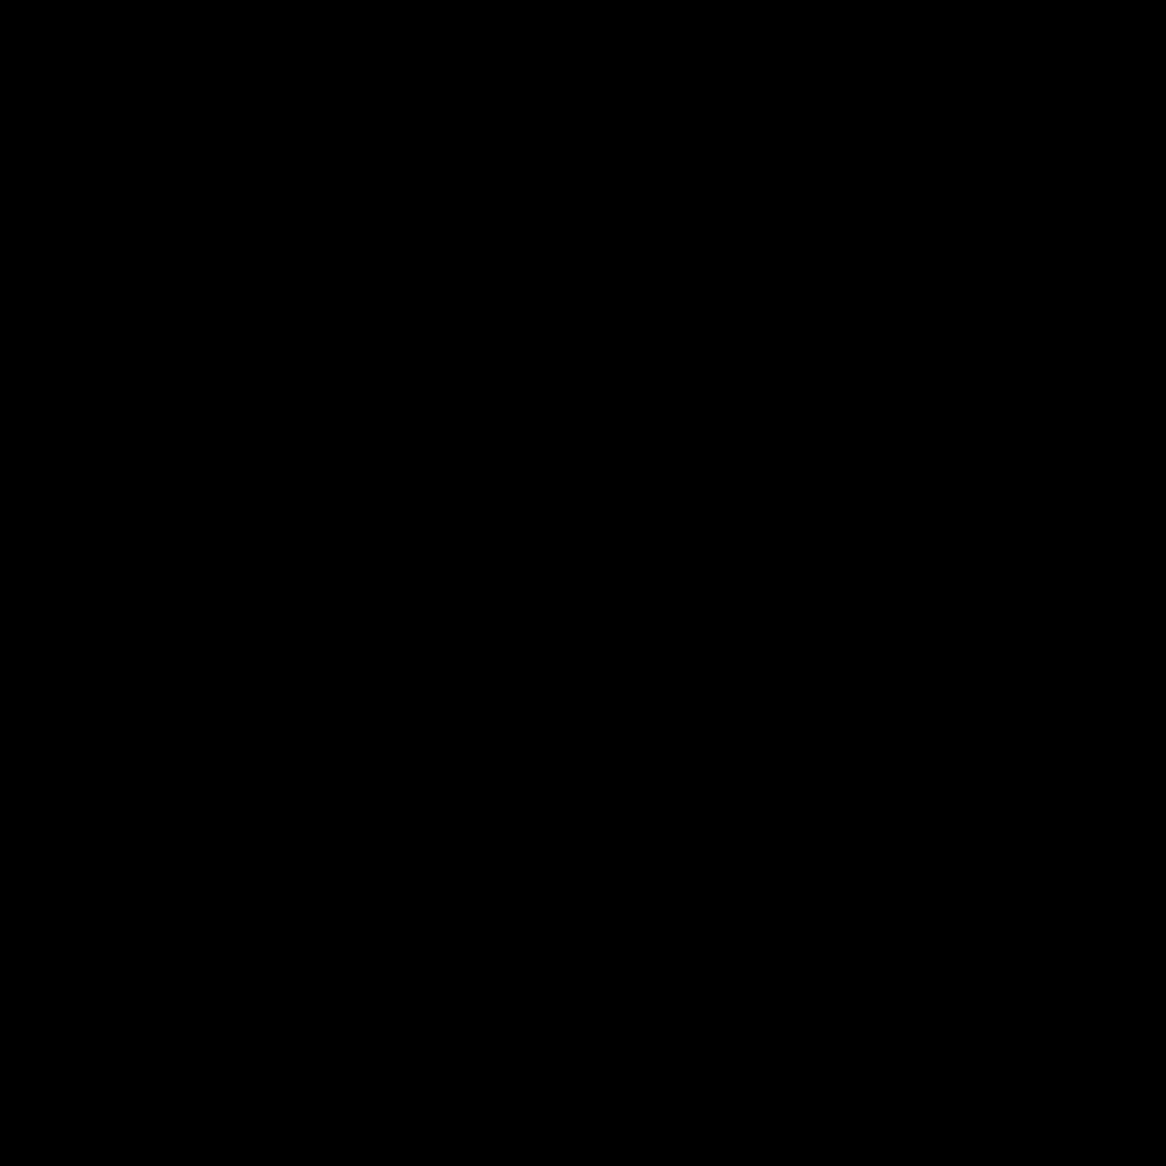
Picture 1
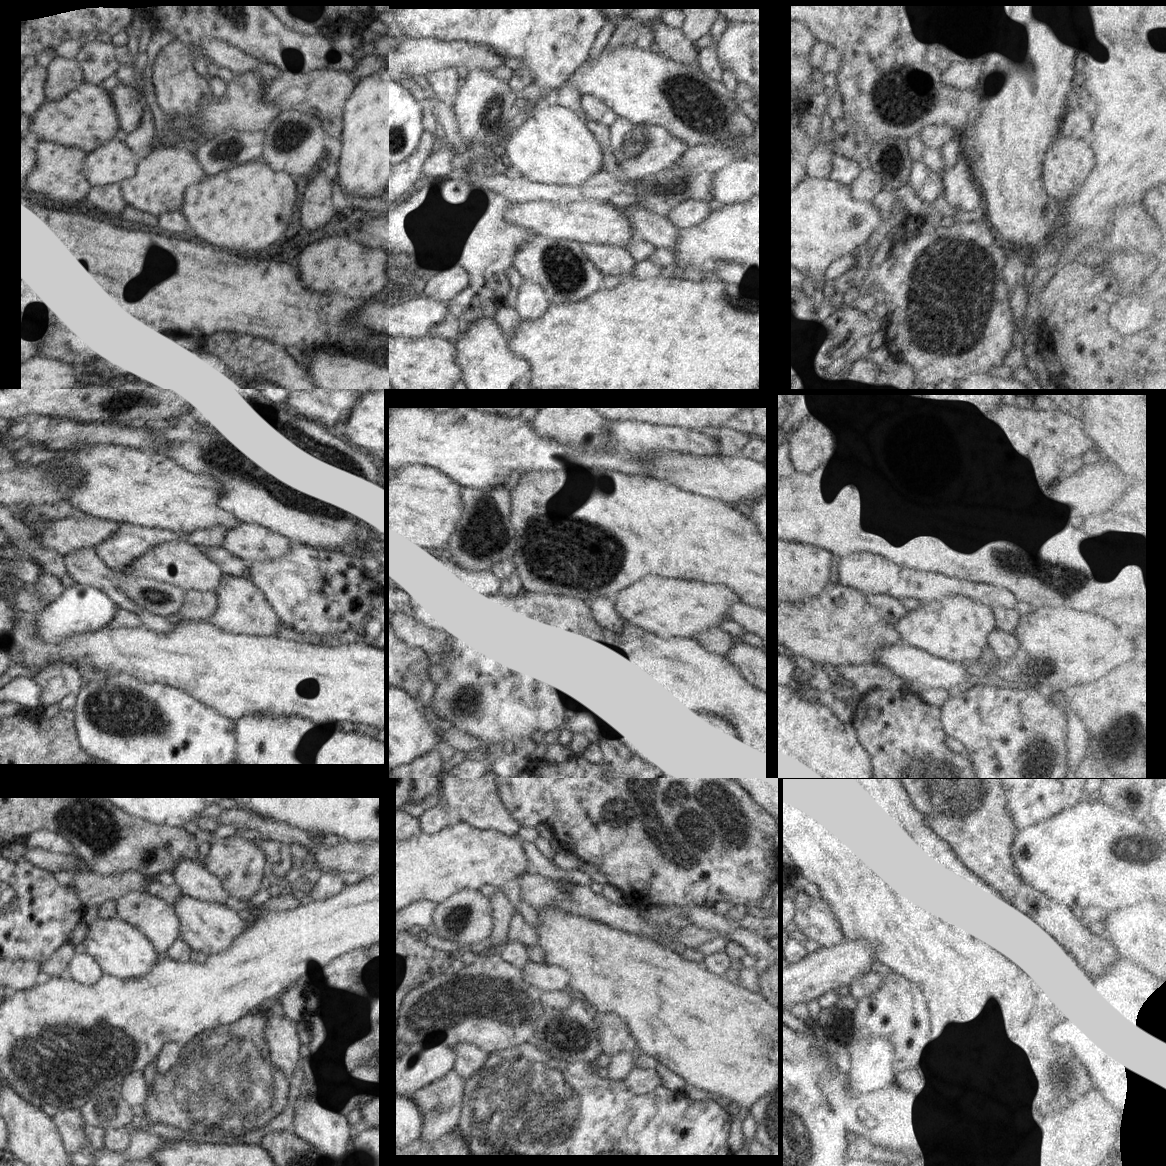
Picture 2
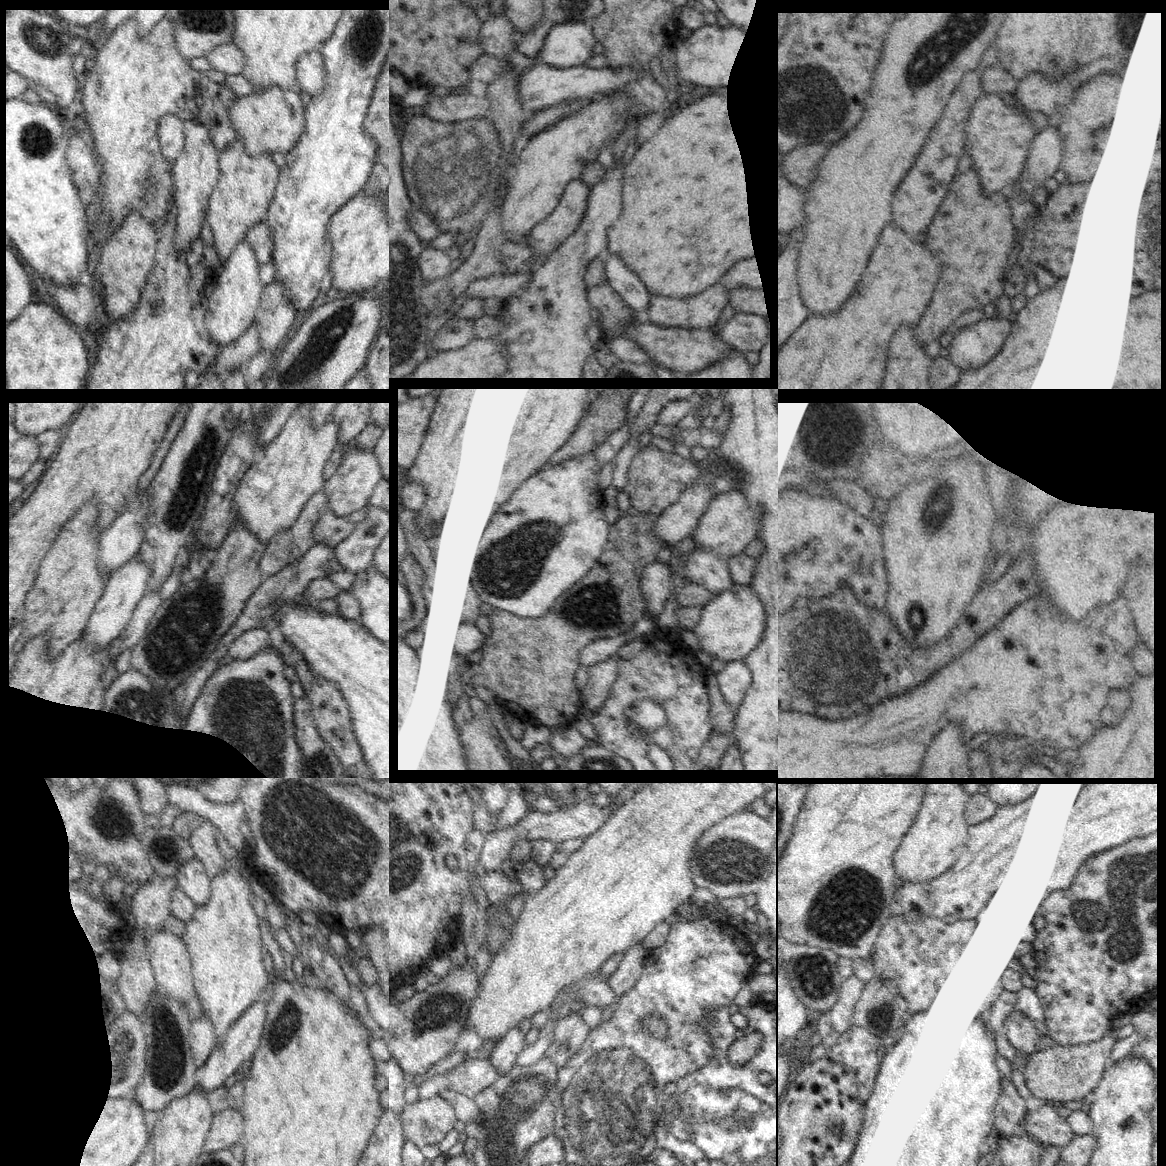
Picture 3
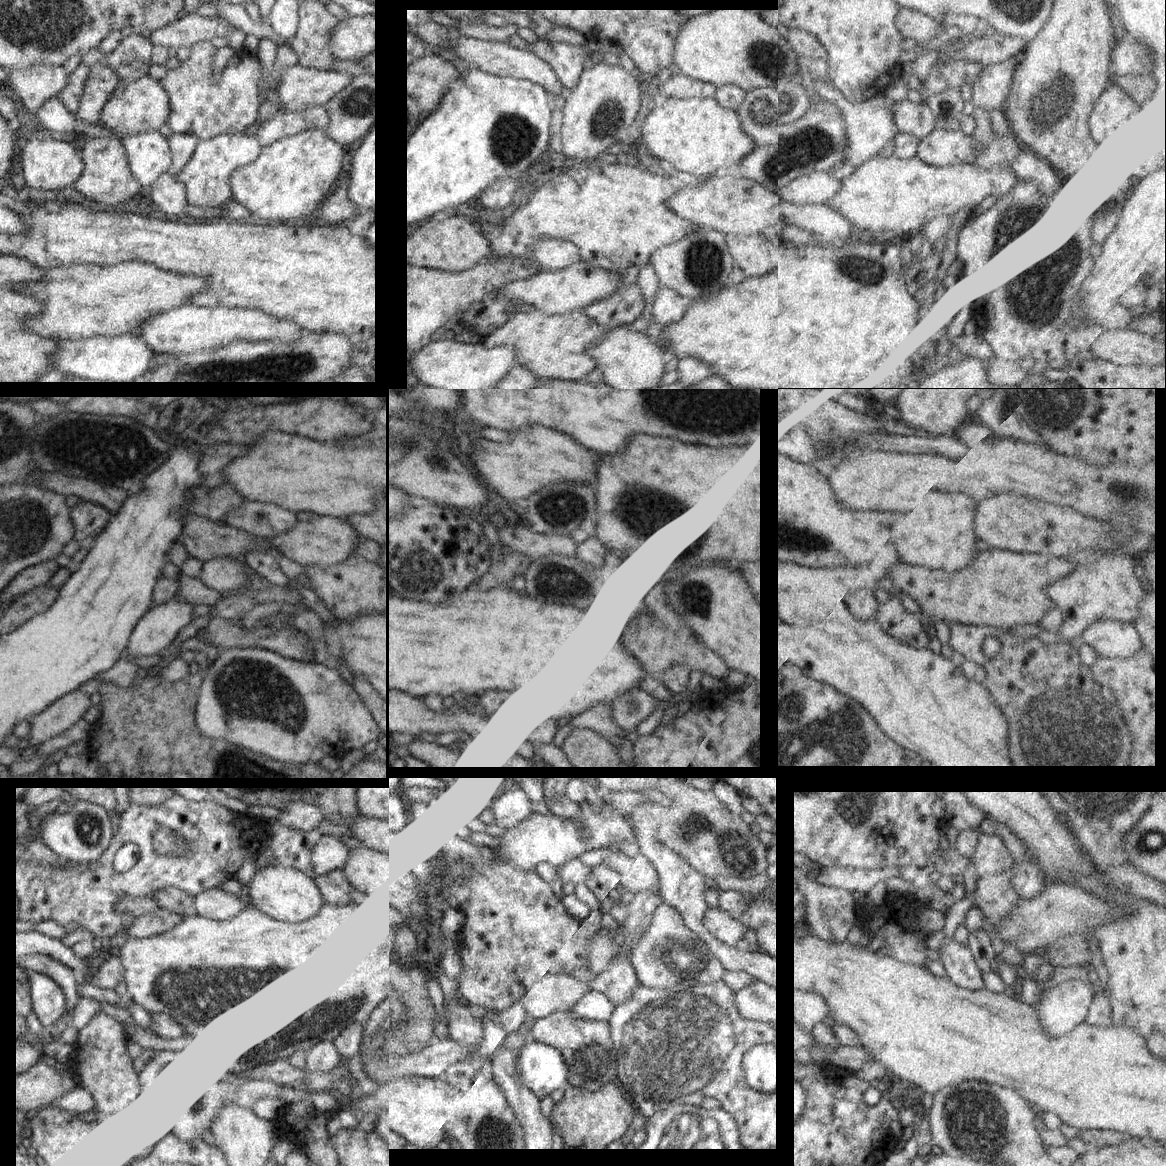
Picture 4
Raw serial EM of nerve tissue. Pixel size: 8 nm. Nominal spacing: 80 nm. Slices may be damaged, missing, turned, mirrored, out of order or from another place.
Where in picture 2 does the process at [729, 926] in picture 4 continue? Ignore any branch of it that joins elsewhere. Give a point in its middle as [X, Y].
[545, 978]

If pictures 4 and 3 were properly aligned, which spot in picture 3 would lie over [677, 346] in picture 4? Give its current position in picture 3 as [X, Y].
[276, 66]

